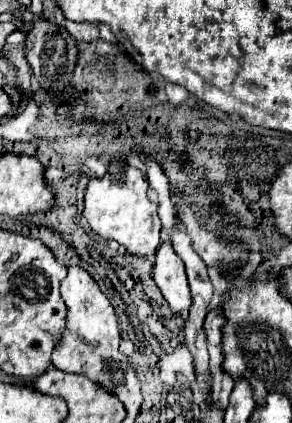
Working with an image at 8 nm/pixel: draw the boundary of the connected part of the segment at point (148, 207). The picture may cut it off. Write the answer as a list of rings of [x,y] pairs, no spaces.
[[[112,161],[102,179],[90,179],[84,199],[84,219],[104,239],[118,241],[128,255],[148,257],[160,245],[160,219],[158,205],[148,201],[148,181],[138,167],[124,167],[126,161]]]

